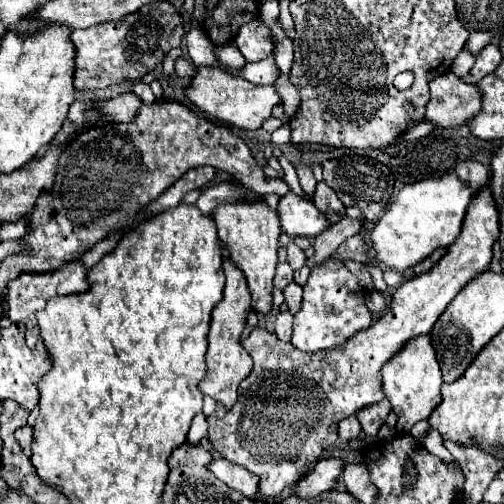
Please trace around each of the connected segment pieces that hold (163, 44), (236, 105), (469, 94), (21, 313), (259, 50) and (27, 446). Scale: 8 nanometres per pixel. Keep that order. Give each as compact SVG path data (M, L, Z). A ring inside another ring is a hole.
M157 1L123 17L117 23L99 23L87 29L75 29L71 39L77 47L75 57L75 89L97 91L123 79L141 79L165 61L173 47L181 45L185 35L183 17L169 1Z
M197 67L197 75L191 79L191 83L183 91L197 109L237 129L259 129L263 121L271 117L271 109L281 101L273 85L253 85L217 67Z
M455 73L435 77L431 83L431 99L427 103L427 119L437 127L457 127L467 123L479 111L479 85L463 83Z
M71 261L67 263L67 267L61 267L57 271L47 271L47 273L23 273L19 275L17 279L9 281L9 295L7 295L7 305L9 305L9 311L7 311L7 317L11 321L17 321L17 323L25 323L27 327L27 345L29 347L35 347L37 341L41 339L39 337L39 327L37 327L37 313L47 305L47 301L51 297L57 297L57 295L71 295L71 293L85 293L89 289L89 283L87 283L87 269L83 267L81 261Z
M257 17L255 23L247 23L239 29L239 35L235 37L235 45L249 63L267 59L273 53L271 29L263 23L261 17Z
M23 425L23 427L19 427L19 429L15 431L15 439L19 441L23 453L30 458L32 455L31 445L33 445L33 427L31 427L31 425Z

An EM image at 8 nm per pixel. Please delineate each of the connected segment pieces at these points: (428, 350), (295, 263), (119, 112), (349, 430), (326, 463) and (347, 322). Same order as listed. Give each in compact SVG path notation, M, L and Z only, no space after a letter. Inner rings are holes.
M421 335L411 339L391 361L383 367L383 393L389 399L393 413L397 415L397 431L407 435L411 427L423 419L429 419L431 411L441 403L441 369L431 347L429 335Z
M293 241L287 245L287 263L291 265L291 269L301 269L307 263L307 255L303 253L303 249L299 249Z
M121 93L119 97L109 99L107 103L101 105L101 111L107 113L107 119L111 123L131 123L131 119L135 119L135 113L139 111L139 107L143 107L143 101L133 93Z
M351 415L351 417L347 417L347 419L343 419L339 423L339 437L341 439L345 439L345 441L357 439L359 433L361 433L361 423L359 423L359 419L355 415Z
M321 459L311 475L305 475L297 485L297 495L303 499L315 497L323 491L331 491L337 487L339 477L343 473L345 463L341 459Z
M335 261L311 269L303 285L303 303L293 323L291 343L301 351L321 351L343 345L351 335L371 327L373 315L365 305L365 289L349 275L349 271Z

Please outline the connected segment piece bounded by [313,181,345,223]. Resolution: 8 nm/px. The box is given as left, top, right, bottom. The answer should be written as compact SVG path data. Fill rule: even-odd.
M319 181L319 183L317 183L317 189L315 189L315 193L313 193L313 203L315 203L323 213L327 213L333 223L337 223L339 219L345 217L345 205L337 199L335 191L333 191L325 181Z

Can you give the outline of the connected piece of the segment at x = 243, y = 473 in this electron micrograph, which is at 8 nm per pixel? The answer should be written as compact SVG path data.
M213 459L209 469L217 479L227 483L231 489L243 493L245 497L255 497L257 495L259 477L249 473L245 467L235 465L235 463L227 461L227 459Z

